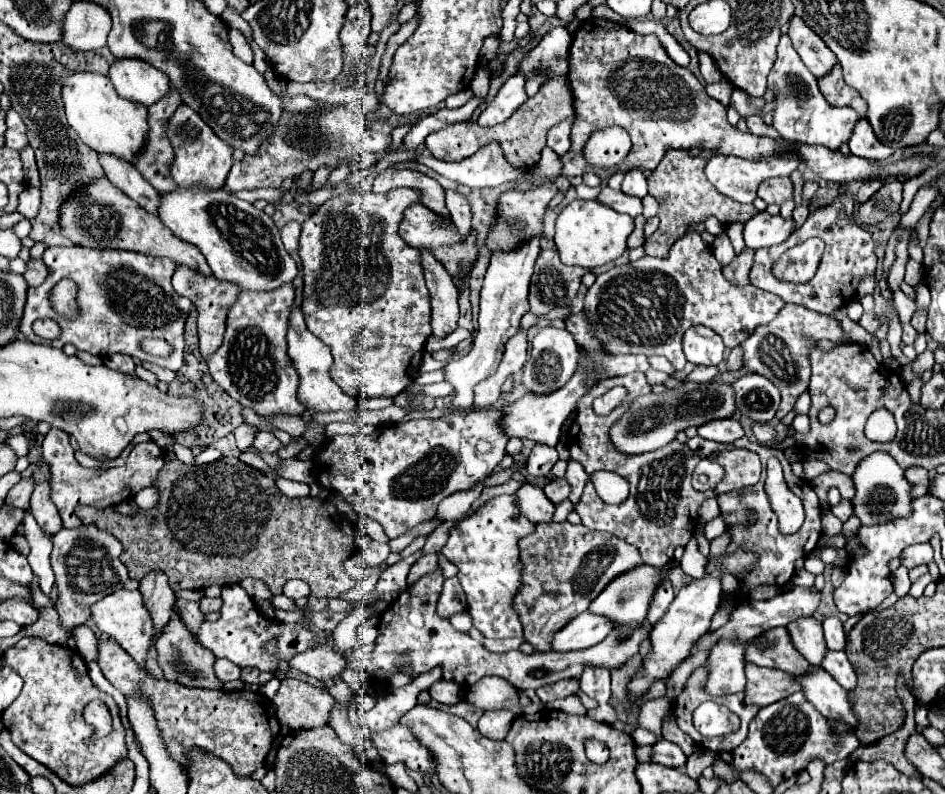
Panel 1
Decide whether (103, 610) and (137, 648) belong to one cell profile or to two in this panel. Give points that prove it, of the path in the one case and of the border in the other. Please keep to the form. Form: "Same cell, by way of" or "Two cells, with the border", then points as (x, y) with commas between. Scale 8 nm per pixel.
Same cell, by way of (117, 630)

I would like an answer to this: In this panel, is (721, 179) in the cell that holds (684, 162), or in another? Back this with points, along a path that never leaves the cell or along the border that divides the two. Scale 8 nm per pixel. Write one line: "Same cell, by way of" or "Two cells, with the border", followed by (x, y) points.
Two cells, with the border (708, 159), (708, 164), (704, 169), (707, 180), (721, 194), (728, 196), (731, 200), (741, 204), (752, 205)

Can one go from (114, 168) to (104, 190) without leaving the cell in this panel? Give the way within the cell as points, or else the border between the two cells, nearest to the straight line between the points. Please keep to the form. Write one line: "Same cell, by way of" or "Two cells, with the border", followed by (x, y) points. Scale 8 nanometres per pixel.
Two cells, with the border (105, 177), (115, 188), (121, 190), (123, 194), (134, 200), (149, 214), (158, 216)

